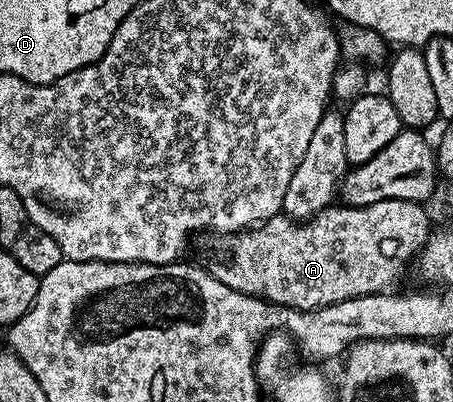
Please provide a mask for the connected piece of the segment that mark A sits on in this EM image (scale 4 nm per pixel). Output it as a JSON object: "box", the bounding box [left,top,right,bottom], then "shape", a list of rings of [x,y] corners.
{"box":[203,199,430,309],"shape":[[[390,199],[382,203],[370,203],[369,205],[345,205],[337,204],[321,211],[316,217],[308,221],[293,221],[290,217],[277,215],[271,217],[253,228],[242,229],[239,233],[226,233],[215,238],[216,242],[208,249],[203,264],[208,273],[218,279],[218,283],[226,283],[226,287],[234,287],[239,293],[249,293],[252,297],[260,297],[263,301],[270,301],[274,305],[284,305],[287,309],[321,309],[327,305],[337,305],[346,299],[354,299],[371,293],[382,293],[393,288],[392,285],[404,273],[404,268],[413,264],[414,258],[428,242],[430,222],[428,213],[419,201],[403,201],[402,199]]]}

